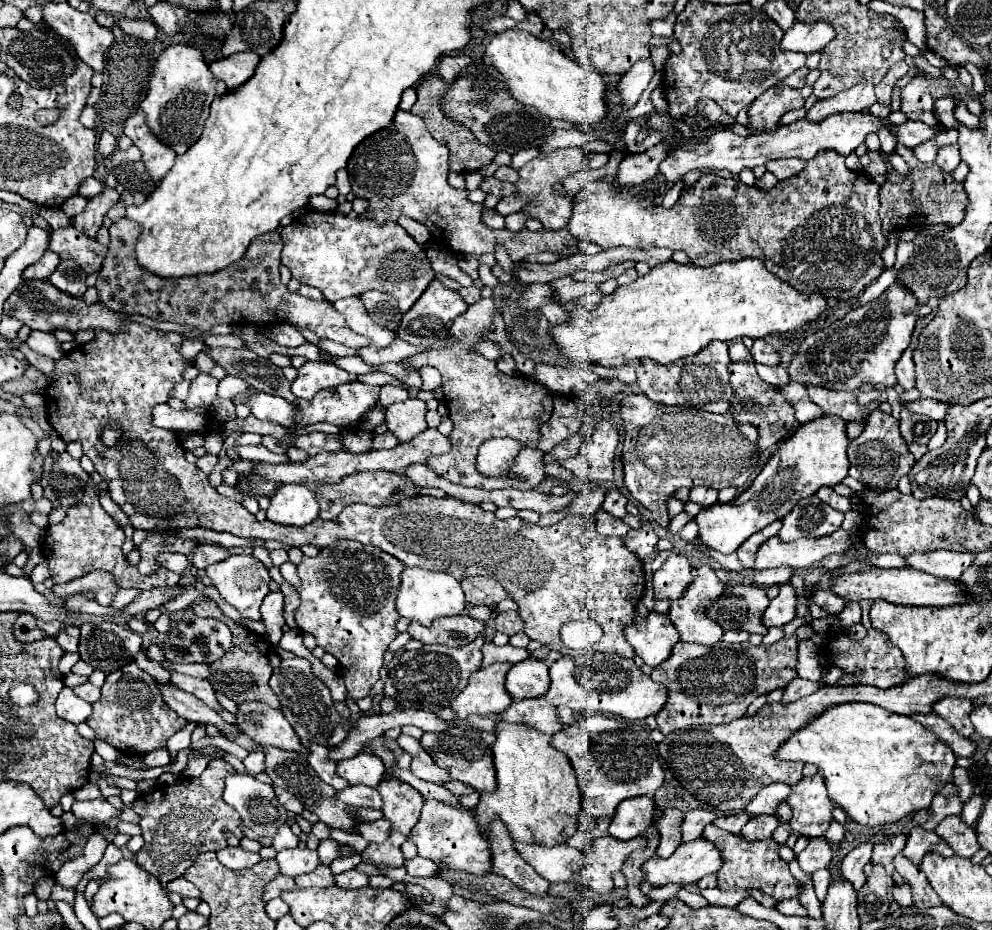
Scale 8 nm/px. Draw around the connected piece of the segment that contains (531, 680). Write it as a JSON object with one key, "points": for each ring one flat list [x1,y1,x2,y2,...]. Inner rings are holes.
{"points":[[532,658,512,664,506,674,504,686,514,700,544,696,550,686,548,666,542,660,532,660]]}

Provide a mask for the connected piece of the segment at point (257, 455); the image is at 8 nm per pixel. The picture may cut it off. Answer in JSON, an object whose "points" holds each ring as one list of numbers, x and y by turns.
{"points":[[248,444,248,446,234,446,238,456,244,460,260,460,260,462,286,462,288,456,286,454,274,454,270,452,264,444]]}

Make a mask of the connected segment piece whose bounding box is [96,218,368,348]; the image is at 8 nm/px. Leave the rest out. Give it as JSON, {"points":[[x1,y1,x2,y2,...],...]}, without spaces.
{"points":[[120,218,110,226,110,244,108,254,102,262,96,290,98,300,104,302,110,310,142,314,154,320,168,320,190,324,198,330,210,330,216,324,276,324,290,322,300,324,316,332,320,338,340,342,350,348,368,346,364,338,348,330,342,314,334,310,326,300,308,300,300,294,290,294,280,282,280,256,282,256,282,236,278,232,268,232,266,236,256,238,248,248,248,254,240,262,228,266,228,270,206,274,204,278,152,278,136,266,136,238,140,228,128,220]]}

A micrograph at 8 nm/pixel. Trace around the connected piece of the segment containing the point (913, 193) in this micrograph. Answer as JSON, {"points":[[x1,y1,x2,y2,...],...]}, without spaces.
{"points":[[896,146,896,154,904,158,904,162,910,166,910,176,900,176,898,172,888,174,888,180,882,184,880,190,880,218,884,226,884,236,894,228,910,228,910,226,930,226,930,224,950,224,956,226,964,218,964,210,968,206,968,198,964,198,962,184,954,182,952,174,940,174,940,168,932,164,924,164,916,160,912,154,912,148]]}

